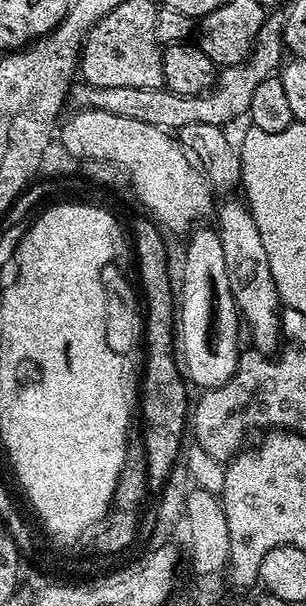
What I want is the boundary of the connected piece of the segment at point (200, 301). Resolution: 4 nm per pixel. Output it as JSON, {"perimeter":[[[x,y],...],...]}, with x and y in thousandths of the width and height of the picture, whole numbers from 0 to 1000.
{"perimeter":[[[676,371],[644,373],[605,399],[605,452],[582,498],[582,563],[595,602],[624,629],[654,642],[696,642],[761,622],[784,584],[778,540],[784,521],[752,480],[716,383]]]}

